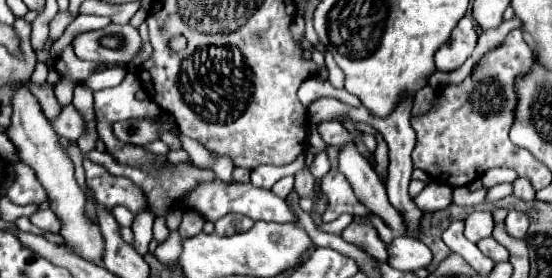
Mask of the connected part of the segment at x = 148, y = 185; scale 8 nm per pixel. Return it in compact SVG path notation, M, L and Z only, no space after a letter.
M97 149L90 153L83 153L83 157L93 159L95 163L107 167L107 171L109 171L111 175L121 175L121 177L131 179L131 181L145 193L147 201L151 203L151 209L155 209L155 215L159 215L159 217L165 217L165 215L167 215L167 209L169 209L179 197L183 197L183 195L187 195L191 189L195 189L197 183L209 181L209 179L215 177L209 169L197 169L197 167L191 165L191 163L179 163L179 165L175 165L175 167L169 167L161 177L155 179L155 177L151 177L151 175L143 175L143 171L137 171L137 169L131 169L131 167L125 167L125 165L117 165L117 161L113 161L113 159L109 157L109 153L99 153Z

